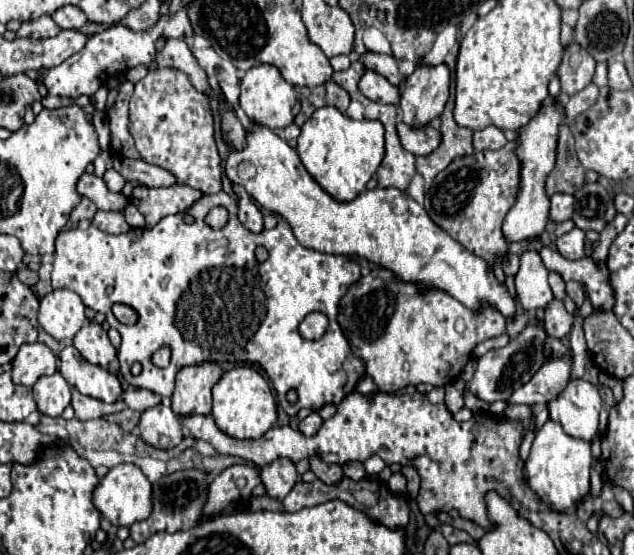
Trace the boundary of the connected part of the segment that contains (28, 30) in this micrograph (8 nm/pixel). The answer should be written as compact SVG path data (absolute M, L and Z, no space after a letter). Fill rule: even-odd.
M40 16L30 22L22 22L20 30L16 32L18 38L54 38L60 32L60 26L50 16Z

